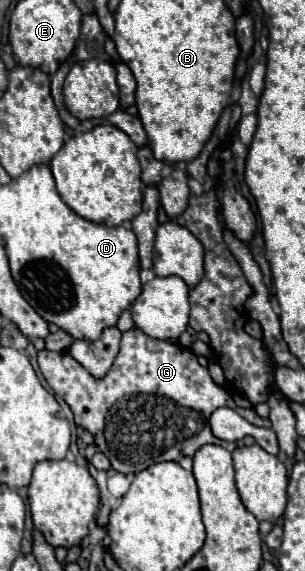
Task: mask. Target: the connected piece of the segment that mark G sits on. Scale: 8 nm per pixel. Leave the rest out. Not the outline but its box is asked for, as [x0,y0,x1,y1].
[39,327,271,475]

